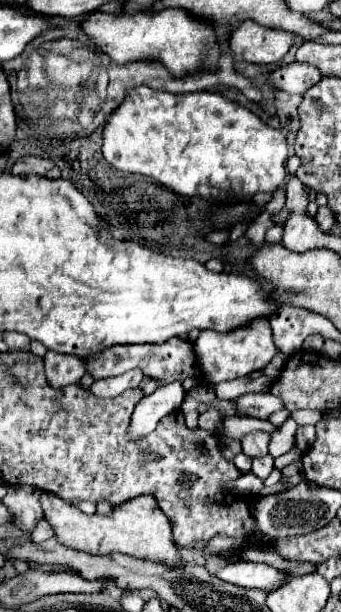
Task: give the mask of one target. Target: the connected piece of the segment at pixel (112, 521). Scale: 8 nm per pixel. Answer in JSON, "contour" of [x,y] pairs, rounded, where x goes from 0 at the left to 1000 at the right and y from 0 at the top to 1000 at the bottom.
{"contour":[[[123,807],[117,814],[129,843],[152,856],[170,882],[217,899],[240,899],[282,908],[317,908],[317,905],[370,905],[399,915],[440,915],[469,918],[493,928],[516,928],[540,922],[540,912],[528,899],[516,895],[504,882],[504,866],[487,840],[463,830],[463,820],[452,810],[405,810],[393,817],[375,817],[370,824],[328,833],[323,843],[252,843],[211,824],[188,820],[182,814],[147,814],[141,807]]]}

